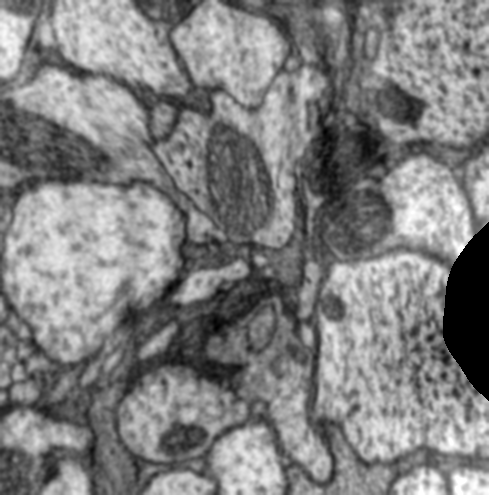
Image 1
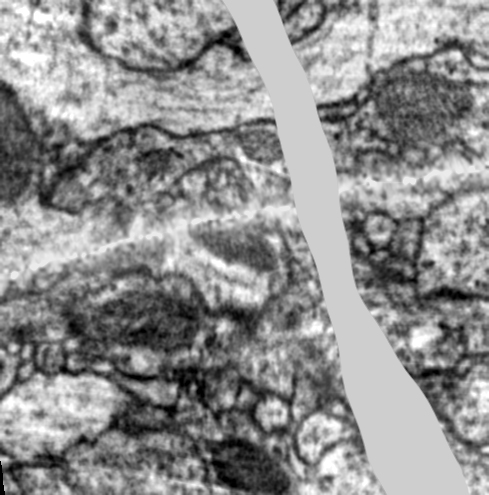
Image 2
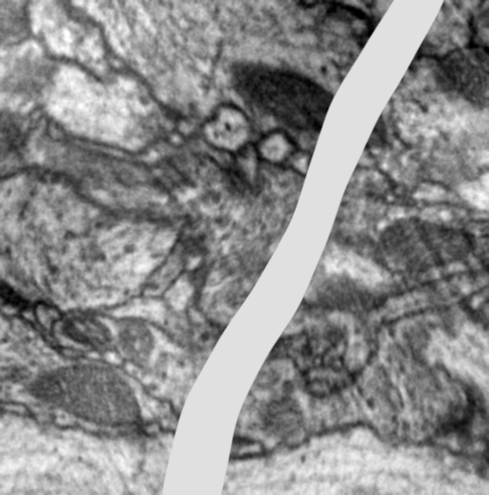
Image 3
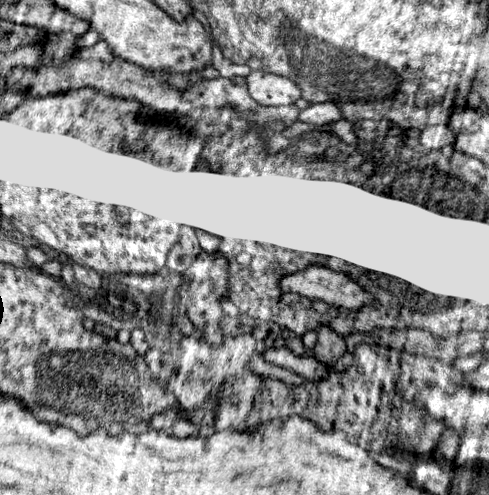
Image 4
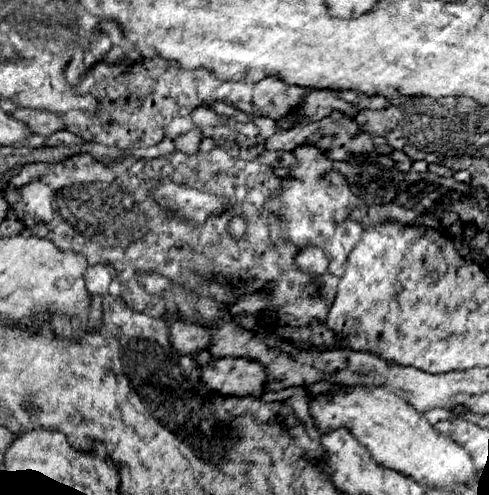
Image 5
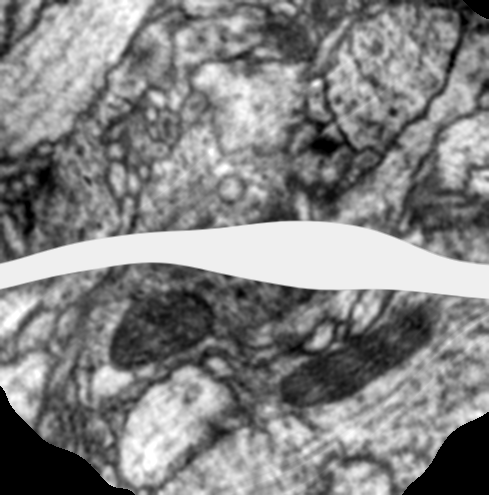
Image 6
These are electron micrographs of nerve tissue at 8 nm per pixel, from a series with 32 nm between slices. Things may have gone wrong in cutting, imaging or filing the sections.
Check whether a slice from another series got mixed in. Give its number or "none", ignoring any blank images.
1

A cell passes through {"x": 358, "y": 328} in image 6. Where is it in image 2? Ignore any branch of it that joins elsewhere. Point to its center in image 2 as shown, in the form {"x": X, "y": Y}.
{"x": 314, "y": 432}

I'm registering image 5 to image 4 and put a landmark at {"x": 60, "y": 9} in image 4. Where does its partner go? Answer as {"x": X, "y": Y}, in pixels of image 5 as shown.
{"x": 457, "y": 446}

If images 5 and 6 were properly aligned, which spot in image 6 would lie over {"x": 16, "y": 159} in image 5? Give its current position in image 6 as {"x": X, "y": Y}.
{"x": 62, "y": 381}

